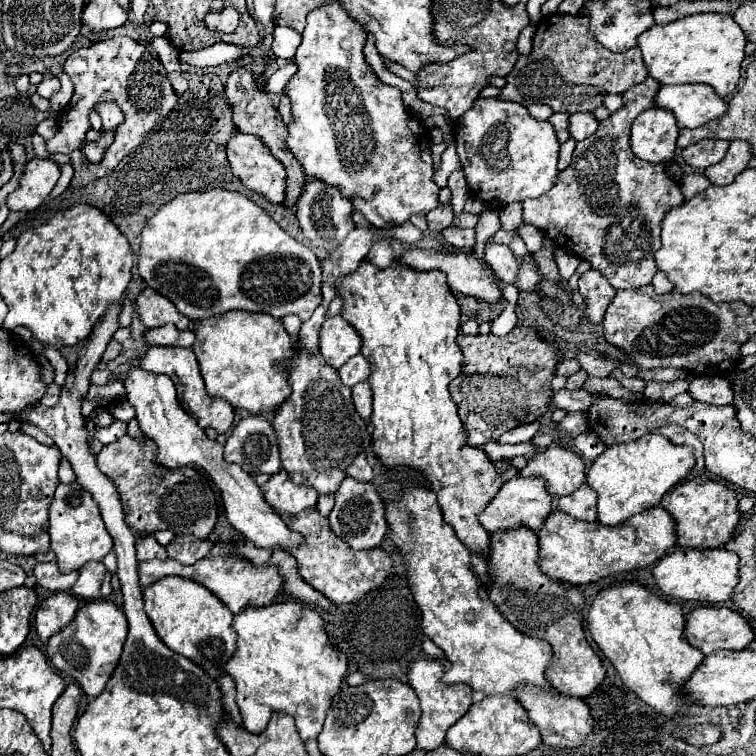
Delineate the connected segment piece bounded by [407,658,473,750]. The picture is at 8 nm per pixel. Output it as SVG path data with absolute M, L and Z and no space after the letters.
M419 658L409 664L407 670L407 682L415 690L419 702L421 702L421 718L417 724L417 746L423 750L435 750L445 742L445 734L451 724L455 724L473 704L471 700L471 686L469 684L445 684L441 682L441 676L449 670L449 664L445 660L433 660L433 658Z

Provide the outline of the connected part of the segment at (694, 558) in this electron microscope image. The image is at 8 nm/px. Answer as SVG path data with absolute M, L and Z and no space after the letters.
M679 548L671 554L665 554L659 560L659 564L653 570L653 576L659 590L667 598L719 604L719 602L731 600L733 596L733 588L739 582L737 564L739 564L739 558L725 548L715 548L715 550L693 550L693 548L681 550Z

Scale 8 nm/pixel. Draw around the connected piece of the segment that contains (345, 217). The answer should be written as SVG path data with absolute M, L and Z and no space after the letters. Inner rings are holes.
M317 178L307 180L307 188L303 190L303 196L299 196L299 200L295 204L295 214L301 224L303 234L311 242L311 246L317 248L319 252L329 252L329 250L337 248L339 242L347 236L347 232L351 232L355 228L355 222L351 220L351 212L353 212L351 200L347 200L339 192L339 188L323 184Z

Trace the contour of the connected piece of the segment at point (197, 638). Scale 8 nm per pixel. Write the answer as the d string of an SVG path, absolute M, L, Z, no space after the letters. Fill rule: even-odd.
M165 576L155 584L143 588L145 612L157 632L157 636L177 654L189 658L203 668L225 666L225 662L233 656L237 648L237 636L231 628L233 612L227 610L225 604L201 584L181 578L181 576Z

